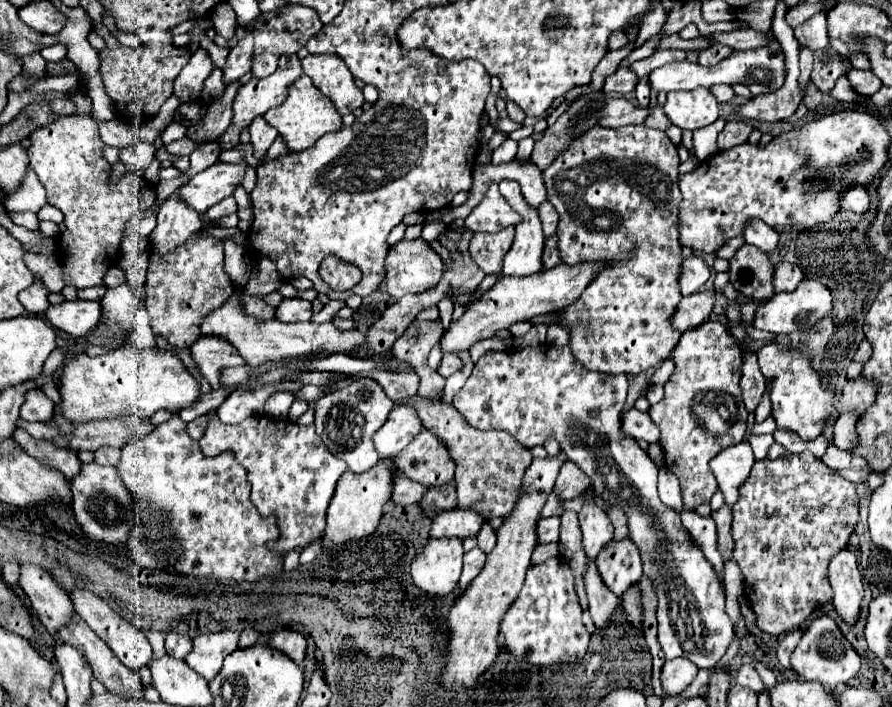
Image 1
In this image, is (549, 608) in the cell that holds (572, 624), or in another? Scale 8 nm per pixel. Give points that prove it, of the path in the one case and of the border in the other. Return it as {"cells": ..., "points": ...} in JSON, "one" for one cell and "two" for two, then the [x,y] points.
{"cells":"one","points":[[561,618]]}

